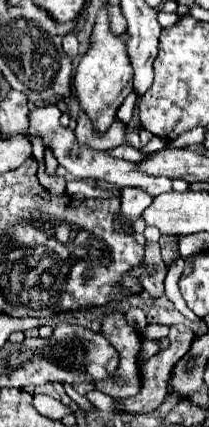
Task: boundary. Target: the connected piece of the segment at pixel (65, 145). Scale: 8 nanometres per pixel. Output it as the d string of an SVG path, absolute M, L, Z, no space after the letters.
M41 105L37 109L31 109L29 111L29 129L23 135L29 141L33 141L33 137L41 137L45 149L51 149L55 159L59 161L59 165L65 167L77 179L107 181L107 183L117 185L119 189L139 187L139 189L145 189L153 197L157 197L165 191L171 191L171 179L167 179L167 177L153 177L149 173L141 173L141 169L137 169L135 163L129 163L125 159L117 159L109 151L95 151L95 149L89 149L87 145L77 145L73 129L61 125L61 111L57 105Z

